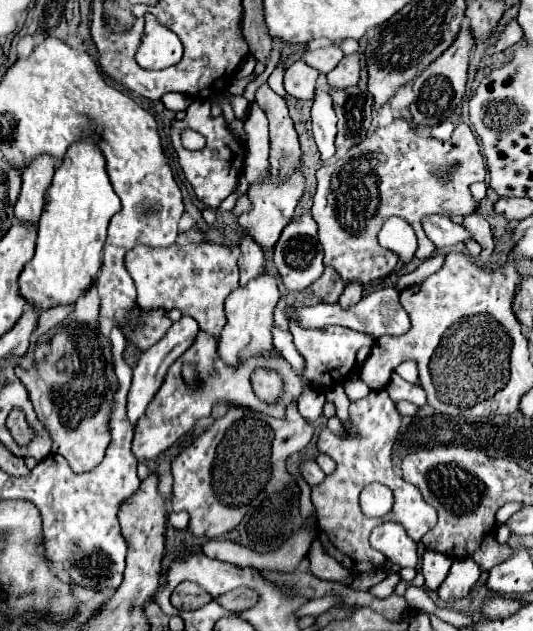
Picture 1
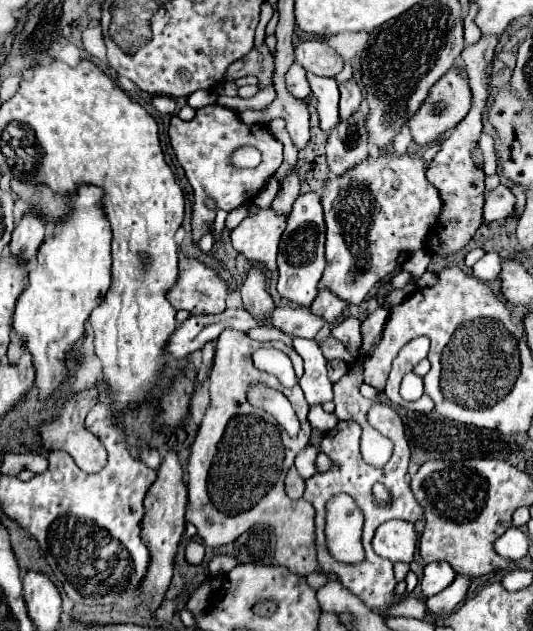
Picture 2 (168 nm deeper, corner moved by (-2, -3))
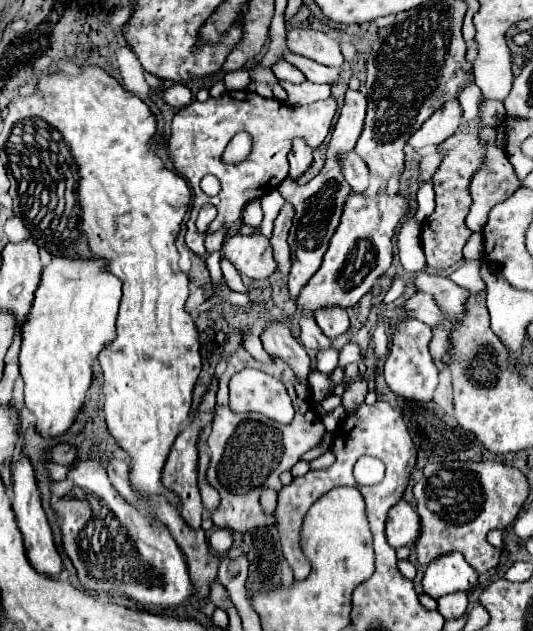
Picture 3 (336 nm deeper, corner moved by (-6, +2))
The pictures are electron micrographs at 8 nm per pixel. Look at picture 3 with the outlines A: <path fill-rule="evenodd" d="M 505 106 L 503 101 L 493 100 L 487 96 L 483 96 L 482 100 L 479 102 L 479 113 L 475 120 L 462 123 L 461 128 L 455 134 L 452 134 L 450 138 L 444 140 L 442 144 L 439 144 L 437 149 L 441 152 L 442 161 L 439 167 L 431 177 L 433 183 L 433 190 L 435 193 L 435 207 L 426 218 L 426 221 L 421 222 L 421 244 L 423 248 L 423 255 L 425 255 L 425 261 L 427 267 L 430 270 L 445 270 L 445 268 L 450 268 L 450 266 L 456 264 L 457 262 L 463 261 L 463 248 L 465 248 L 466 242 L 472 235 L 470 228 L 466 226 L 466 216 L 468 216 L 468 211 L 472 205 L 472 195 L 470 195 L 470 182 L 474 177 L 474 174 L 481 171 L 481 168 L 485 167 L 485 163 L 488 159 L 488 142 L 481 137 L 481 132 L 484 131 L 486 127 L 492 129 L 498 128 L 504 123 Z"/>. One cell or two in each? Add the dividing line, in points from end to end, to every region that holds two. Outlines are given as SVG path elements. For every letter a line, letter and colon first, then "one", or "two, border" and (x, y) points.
A: one

